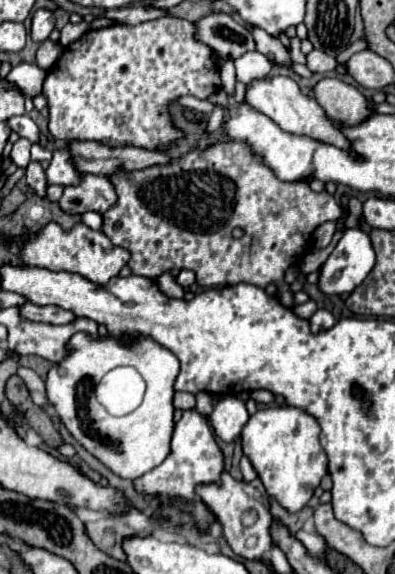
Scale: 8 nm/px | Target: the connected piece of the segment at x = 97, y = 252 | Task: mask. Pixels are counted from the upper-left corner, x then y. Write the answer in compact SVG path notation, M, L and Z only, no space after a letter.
M83 222L75 224L71 230L63 232L59 224L47 224L39 230L39 234L29 236L29 244L23 246L23 262L29 266L43 266L49 270L65 270L65 272L75 272L81 274L83 278L97 282L97 284L107 284L111 278L115 278L121 268L129 262L131 254L129 250L115 246L101 230L91 230Z

